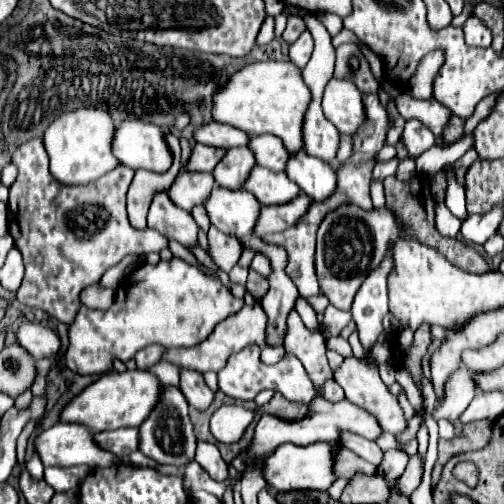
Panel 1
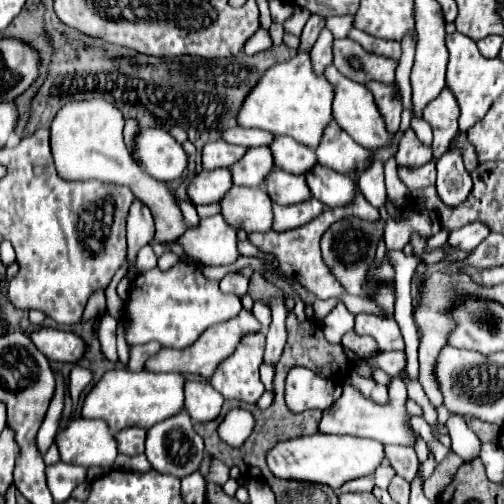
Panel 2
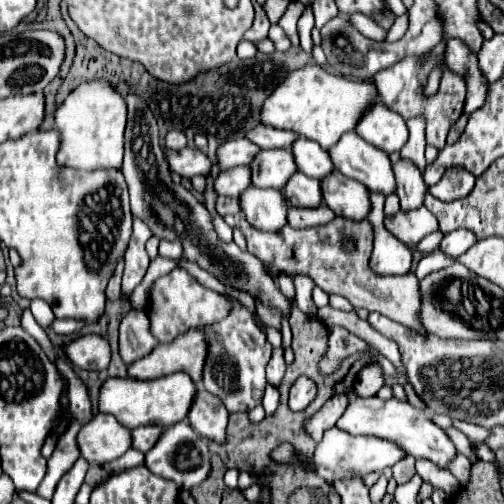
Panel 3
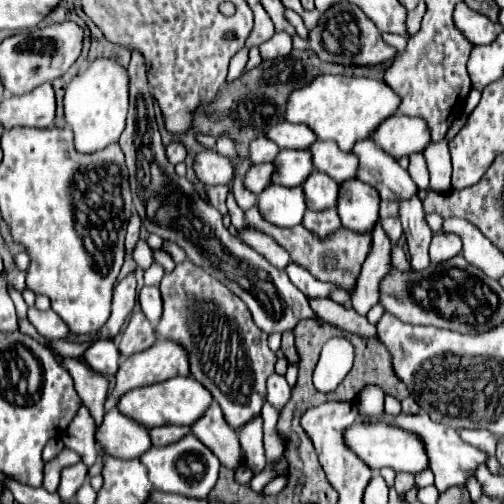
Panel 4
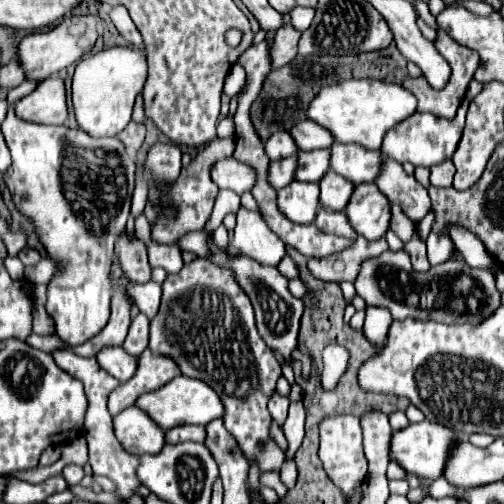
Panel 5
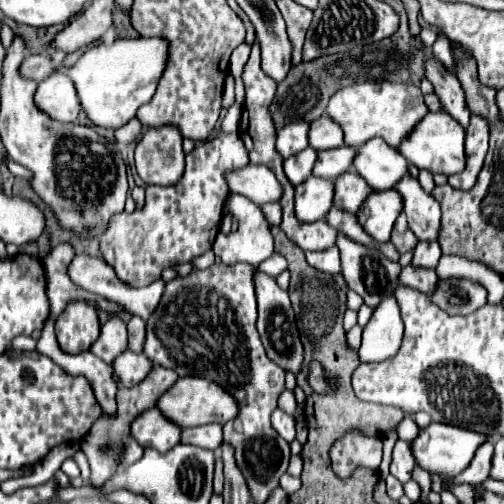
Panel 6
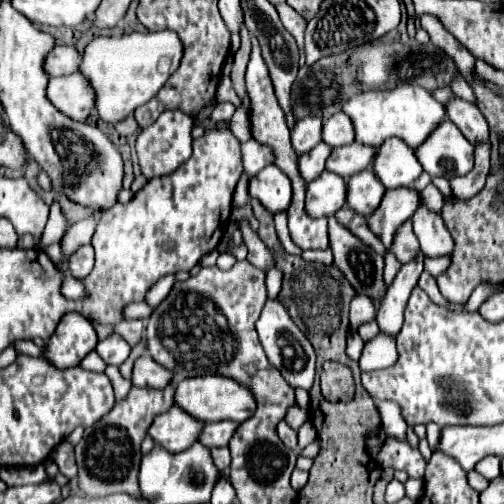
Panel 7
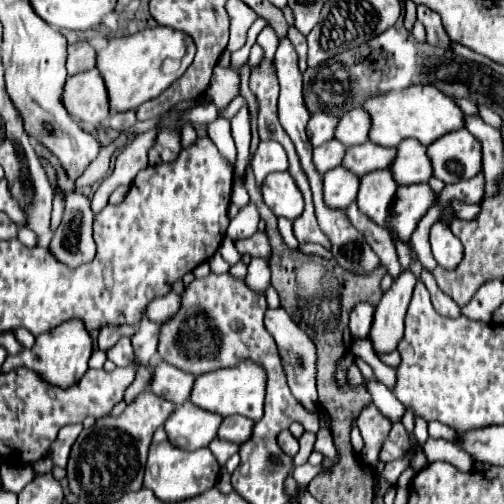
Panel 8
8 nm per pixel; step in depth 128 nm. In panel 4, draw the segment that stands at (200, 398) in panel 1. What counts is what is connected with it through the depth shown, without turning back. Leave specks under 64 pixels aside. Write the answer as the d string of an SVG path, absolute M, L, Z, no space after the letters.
M212 402L208 412L196 424L192 424L192 434L214 452L222 466L236 470L242 464L244 458L238 434L224 420L220 406L216 402Z

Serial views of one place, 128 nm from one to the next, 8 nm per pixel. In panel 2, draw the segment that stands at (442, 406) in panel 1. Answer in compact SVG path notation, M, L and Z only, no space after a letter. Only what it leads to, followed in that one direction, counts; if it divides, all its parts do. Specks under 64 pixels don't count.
M450 416L450 420L446 422L450 438L452 438L452 450L464 460L474 460L480 454L480 446L482 442L478 440L478 436L466 426L464 418L460 416Z

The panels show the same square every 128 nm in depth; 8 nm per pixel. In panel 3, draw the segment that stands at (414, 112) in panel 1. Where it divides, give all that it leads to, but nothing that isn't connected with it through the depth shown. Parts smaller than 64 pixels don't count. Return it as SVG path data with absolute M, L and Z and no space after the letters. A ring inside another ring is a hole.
M444 52L436 54L436 56L406 56L406 60L400 60L398 64L394 64L392 68L380 70L374 76L374 84L378 86L378 94L380 100L394 112L398 112L404 118L414 118L414 116L424 116L426 120L426 142L436 146L436 148L444 148L446 146L446 134L450 130L450 126L460 118L462 110L464 110L464 98L466 98L466 84L464 84L464 76L456 76L452 72L448 72L446 68L446 58ZM440 68L442 70L442 80L440 80L440 88L434 96L426 96L424 94L424 84L428 80L428 74Z

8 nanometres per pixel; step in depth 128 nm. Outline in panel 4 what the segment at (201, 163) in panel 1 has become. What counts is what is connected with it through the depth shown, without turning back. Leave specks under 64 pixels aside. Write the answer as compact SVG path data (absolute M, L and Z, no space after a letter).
M260 136L250 144L248 158L254 164L262 164L262 162L272 162L278 156L278 152L280 152L280 146L276 142L268 140L266 136Z

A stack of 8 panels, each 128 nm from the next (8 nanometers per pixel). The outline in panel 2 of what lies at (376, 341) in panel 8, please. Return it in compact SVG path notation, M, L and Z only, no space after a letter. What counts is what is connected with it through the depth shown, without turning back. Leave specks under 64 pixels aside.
M468 224L464 228L458 228L454 232L450 232L448 236L448 246L456 248L456 250L464 250L464 252L472 252L486 236L490 234L490 230L484 224Z

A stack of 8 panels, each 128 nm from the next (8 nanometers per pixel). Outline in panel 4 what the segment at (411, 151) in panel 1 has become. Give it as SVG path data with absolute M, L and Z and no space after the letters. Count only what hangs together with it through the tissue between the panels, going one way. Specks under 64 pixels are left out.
M418 196L412 200L400 202L400 222L404 228L404 236L408 240L408 252L410 252L410 266L414 270L424 270L430 264L428 258L428 246L434 236L430 226L424 220L424 208Z

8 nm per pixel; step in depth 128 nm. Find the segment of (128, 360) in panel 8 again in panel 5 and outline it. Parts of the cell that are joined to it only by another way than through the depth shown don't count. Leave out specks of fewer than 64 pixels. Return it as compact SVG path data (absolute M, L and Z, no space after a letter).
M114 290L112 294L112 314L108 324L102 328L102 332L98 336L94 336L92 340L84 342L82 346L76 348L68 348L74 350L78 356L96 356L100 352L100 348L108 348L108 346L122 346L126 334L130 328L130 302L124 294L124 290Z

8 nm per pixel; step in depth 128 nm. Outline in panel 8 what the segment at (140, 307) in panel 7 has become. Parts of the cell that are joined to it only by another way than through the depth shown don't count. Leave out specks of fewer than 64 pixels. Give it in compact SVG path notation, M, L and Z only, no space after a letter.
M170 292L168 296L156 298L152 300L152 304L146 310L146 318L154 320L154 322L164 322L170 320L172 316L176 316L176 312L180 310L180 296L176 292Z

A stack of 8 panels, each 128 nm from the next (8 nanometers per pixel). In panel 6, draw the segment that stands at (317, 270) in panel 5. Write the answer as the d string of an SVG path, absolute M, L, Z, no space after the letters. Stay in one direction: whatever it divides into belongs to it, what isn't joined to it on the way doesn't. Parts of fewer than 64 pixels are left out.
M336 246L322 250L322 252L306 252L306 260L312 268L320 272L326 272L326 274L340 272L340 254Z

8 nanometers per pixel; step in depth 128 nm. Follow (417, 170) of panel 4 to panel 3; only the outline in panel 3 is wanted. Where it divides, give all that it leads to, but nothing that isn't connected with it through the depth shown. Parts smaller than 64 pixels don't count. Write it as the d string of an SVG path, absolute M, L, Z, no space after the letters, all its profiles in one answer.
M410 118L406 120L408 130L410 130L410 140L406 142L406 146L402 148L402 158L410 160L412 164L416 164L420 168L420 172L424 174L426 168L426 158L424 158L424 148L426 148L426 140L424 140L424 118Z

